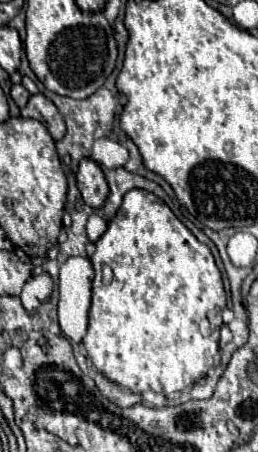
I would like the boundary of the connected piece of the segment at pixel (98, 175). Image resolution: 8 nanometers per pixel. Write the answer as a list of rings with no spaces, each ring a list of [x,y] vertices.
[[[82,159],[76,179],[78,179],[78,189],[82,193],[82,199],[90,207],[100,209],[104,205],[108,193],[110,193],[100,165],[94,163],[92,159]]]

